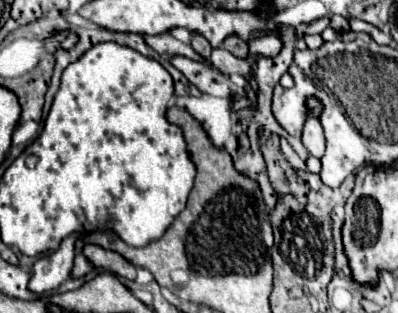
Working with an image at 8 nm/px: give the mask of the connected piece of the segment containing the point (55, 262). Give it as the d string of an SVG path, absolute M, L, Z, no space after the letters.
M74 232L72 236L62 240L62 244L56 252L36 260L36 264L32 268L32 280L28 284L28 288L32 292L36 292L36 294L50 292L50 290L58 288L64 280L70 278L70 272L74 266L74 256L76 256L76 236L80 236L80 234Z

